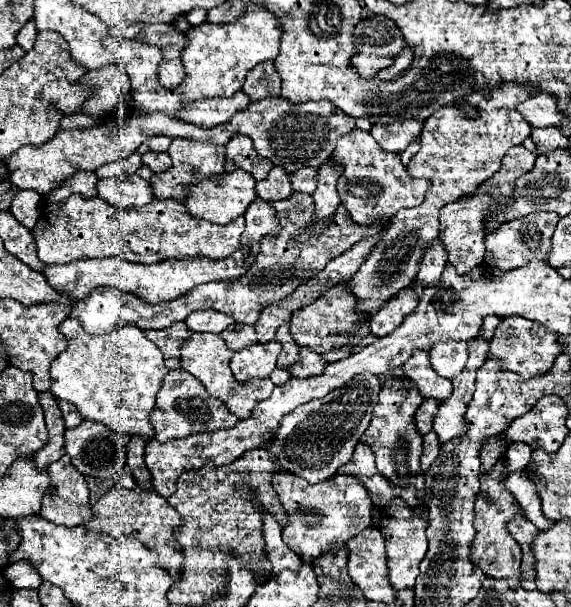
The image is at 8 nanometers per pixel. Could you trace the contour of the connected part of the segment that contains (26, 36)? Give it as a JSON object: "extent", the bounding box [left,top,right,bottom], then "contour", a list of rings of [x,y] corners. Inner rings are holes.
{"extent":[16,18,36,50],"contour":[[[30,18],[26,24],[24,24],[24,28],[18,32],[18,36],[16,36],[16,44],[22,48],[22,50],[32,50],[32,46],[34,46],[34,40],[36,40],[36,24],[34,24],[34,18]]]}

